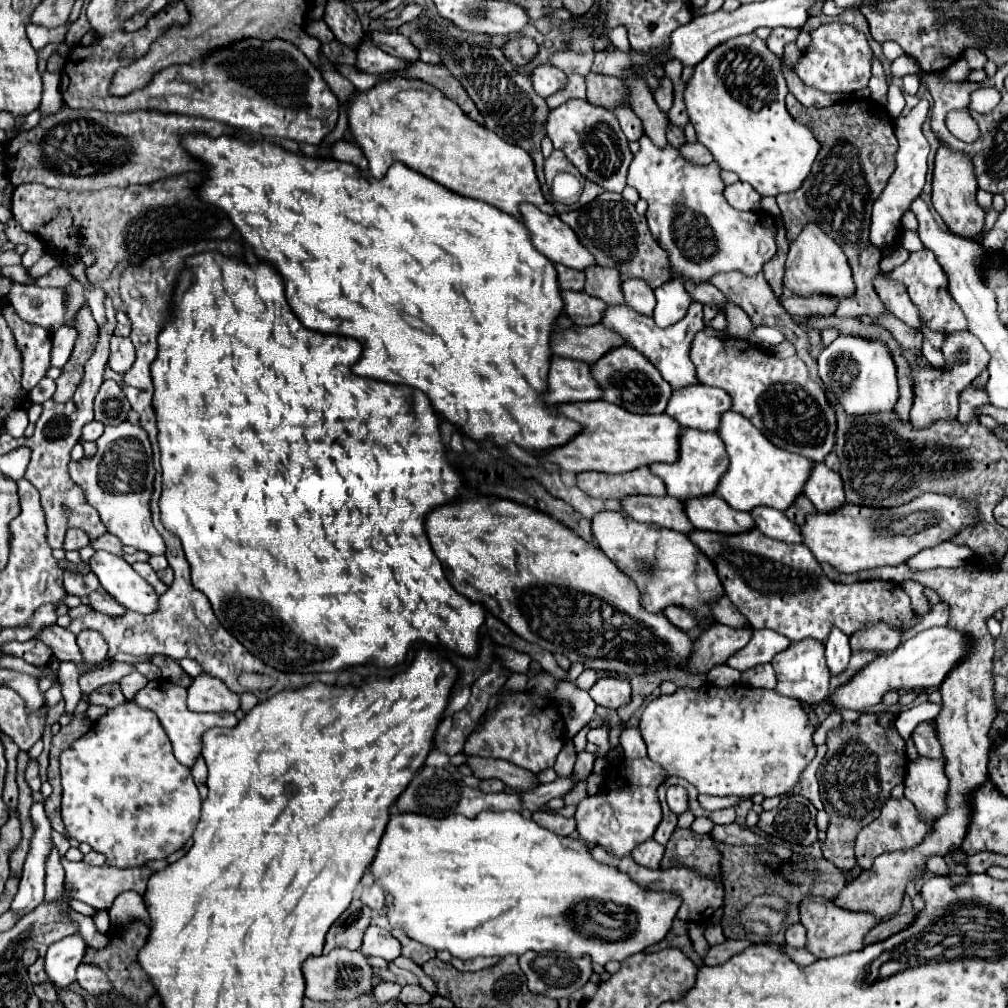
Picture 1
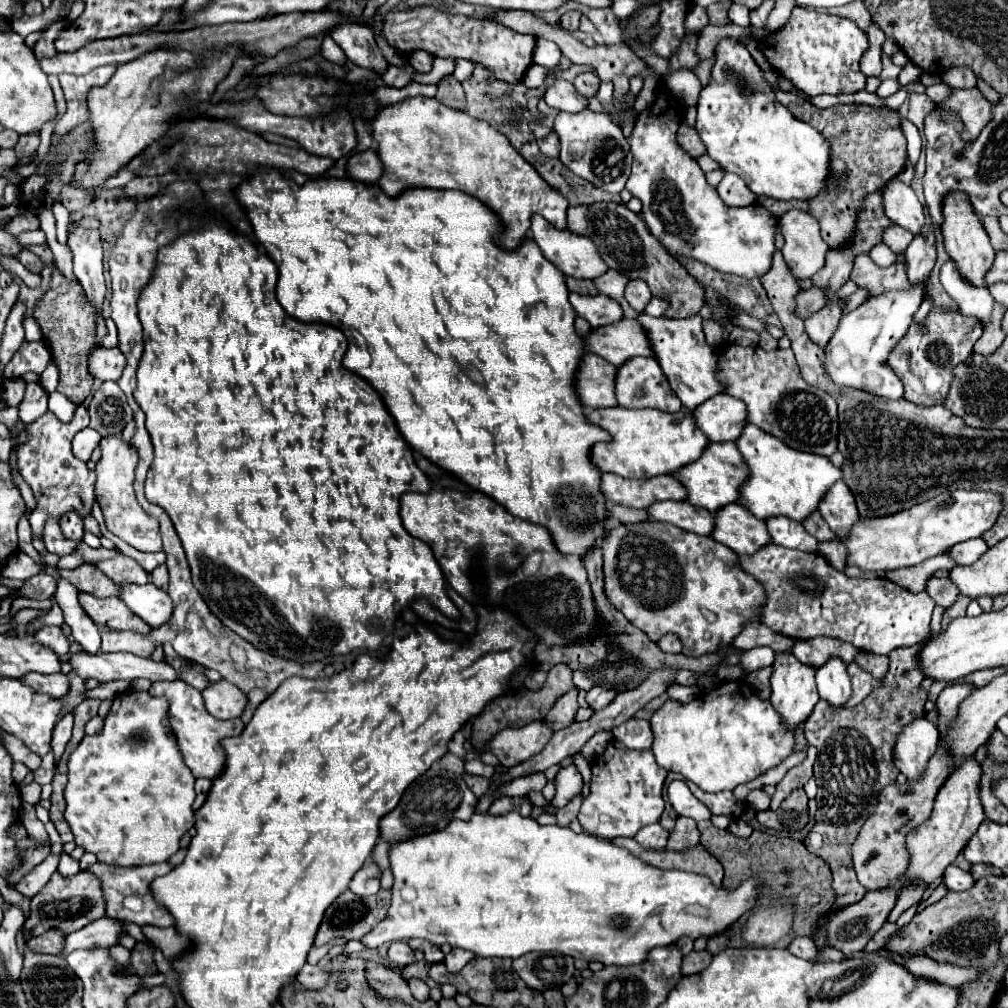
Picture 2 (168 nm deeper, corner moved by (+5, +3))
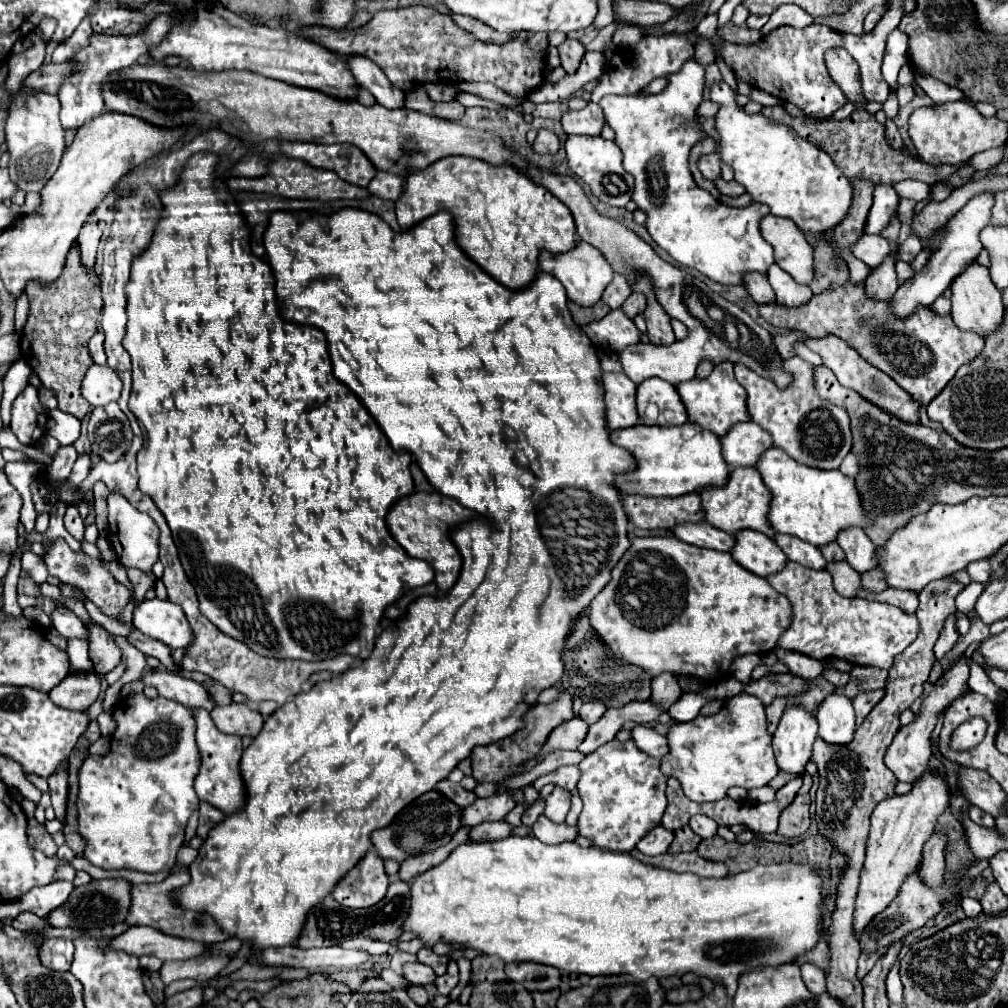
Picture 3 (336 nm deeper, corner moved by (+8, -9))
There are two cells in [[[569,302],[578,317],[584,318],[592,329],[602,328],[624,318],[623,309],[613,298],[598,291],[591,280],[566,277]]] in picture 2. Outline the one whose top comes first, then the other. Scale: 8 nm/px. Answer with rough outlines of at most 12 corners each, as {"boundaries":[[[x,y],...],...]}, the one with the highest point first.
{"boundaries":[[[566,277],[570,293],[595,296],[597,286],[591,280]],[[570,293],[578,317],[592,329],[624,318],[621,305],[605,294]]]}

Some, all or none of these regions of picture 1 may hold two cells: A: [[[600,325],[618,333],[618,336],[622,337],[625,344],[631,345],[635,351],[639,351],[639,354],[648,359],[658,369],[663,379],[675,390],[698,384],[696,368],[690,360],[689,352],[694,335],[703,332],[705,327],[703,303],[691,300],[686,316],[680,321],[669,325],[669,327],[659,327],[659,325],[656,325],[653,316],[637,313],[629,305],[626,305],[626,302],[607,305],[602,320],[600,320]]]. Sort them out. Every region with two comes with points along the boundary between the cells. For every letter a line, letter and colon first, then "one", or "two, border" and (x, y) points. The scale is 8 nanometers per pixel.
A: one

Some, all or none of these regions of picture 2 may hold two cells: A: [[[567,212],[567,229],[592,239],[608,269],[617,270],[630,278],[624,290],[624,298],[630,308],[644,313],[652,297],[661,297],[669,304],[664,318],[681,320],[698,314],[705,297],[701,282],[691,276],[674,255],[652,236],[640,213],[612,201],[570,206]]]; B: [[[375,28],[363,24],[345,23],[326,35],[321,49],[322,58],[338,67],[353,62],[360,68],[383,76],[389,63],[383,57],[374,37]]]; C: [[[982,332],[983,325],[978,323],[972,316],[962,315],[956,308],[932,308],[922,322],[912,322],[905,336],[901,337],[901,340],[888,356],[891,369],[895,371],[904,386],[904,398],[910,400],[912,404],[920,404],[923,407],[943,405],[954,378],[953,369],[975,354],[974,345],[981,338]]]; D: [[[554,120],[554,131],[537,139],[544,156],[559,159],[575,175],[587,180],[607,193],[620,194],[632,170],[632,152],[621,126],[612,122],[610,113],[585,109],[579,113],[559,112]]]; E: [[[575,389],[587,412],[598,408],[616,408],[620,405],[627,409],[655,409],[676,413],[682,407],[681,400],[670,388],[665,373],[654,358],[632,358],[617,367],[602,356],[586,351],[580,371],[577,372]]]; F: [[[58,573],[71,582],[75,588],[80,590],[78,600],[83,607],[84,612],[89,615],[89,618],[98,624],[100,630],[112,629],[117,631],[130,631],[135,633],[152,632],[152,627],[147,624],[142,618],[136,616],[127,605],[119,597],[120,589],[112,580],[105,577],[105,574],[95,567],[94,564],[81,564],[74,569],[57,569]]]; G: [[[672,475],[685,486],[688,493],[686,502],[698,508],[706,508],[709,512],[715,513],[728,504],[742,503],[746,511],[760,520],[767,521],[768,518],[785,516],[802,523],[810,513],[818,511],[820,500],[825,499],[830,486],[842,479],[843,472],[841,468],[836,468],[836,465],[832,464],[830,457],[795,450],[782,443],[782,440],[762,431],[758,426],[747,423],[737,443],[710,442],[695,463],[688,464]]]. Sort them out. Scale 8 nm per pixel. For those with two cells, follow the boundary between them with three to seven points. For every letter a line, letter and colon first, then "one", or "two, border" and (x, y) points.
A: two, border (630, 279), (642, 279), (648, 285), (652, 296)
B: two, border (330, 34), (330, 37), (339, 46), (348, 61)
C: one
D: two, border (554, 130), (560, 141), (559, 158)
E: two, border (618, 367), (615, 379), (615, 394), (619, 404)
F: two, border (80, 591), (82, 590), (102, 598), (118, 596)
G: two, border (736, 443), (735, 447), (744, 460), (746, 467), (745, 479), (739, 487), (740, 502)

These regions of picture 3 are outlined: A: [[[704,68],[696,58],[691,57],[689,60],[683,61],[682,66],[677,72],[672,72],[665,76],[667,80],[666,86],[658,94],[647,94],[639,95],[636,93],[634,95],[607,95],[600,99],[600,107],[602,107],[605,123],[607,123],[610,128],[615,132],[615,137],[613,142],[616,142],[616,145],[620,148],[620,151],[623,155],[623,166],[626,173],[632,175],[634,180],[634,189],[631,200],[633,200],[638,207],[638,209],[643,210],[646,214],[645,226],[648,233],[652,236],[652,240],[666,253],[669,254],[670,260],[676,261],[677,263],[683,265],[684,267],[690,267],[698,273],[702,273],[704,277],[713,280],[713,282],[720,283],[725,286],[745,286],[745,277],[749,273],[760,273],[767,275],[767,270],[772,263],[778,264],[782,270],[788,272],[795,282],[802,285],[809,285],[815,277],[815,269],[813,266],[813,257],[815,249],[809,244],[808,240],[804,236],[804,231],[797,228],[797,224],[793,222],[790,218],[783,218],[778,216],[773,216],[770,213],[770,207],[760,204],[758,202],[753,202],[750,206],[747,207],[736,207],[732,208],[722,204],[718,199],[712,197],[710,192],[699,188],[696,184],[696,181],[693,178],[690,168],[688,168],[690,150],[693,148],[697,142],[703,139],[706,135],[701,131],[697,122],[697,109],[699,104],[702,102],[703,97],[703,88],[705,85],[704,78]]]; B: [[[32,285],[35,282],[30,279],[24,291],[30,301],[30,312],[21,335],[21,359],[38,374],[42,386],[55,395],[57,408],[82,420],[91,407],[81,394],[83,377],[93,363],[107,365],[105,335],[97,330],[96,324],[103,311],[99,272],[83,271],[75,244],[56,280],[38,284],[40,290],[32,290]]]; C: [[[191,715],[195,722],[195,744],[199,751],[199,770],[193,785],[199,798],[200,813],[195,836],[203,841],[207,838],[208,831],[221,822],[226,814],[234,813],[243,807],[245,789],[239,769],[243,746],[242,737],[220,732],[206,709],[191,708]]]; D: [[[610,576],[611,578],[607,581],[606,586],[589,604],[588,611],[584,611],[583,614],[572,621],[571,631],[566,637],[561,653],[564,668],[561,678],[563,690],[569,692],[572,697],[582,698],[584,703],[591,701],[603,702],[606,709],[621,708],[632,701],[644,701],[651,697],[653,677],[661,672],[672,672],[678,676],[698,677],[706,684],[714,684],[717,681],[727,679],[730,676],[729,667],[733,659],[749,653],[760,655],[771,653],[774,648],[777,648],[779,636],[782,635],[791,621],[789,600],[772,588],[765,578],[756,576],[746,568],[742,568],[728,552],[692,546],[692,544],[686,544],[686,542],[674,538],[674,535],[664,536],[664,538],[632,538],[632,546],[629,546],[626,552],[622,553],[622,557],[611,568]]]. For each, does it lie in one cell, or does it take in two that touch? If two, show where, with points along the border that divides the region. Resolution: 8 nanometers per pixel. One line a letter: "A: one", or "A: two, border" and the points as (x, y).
A: two, border (770, 213), (767, 213), (761, 219), (760, 230), (761, 235), (773, 248), (775, 262)
B: two, border (97, 330), (89, 338), (86, 345), (93, 362)
C: two, border (199, 801), (208, 801), (224, 815)
D: two, border (588, 611), (590, 625), (611, 653), (627, 663), (639, 665), (652, 677)

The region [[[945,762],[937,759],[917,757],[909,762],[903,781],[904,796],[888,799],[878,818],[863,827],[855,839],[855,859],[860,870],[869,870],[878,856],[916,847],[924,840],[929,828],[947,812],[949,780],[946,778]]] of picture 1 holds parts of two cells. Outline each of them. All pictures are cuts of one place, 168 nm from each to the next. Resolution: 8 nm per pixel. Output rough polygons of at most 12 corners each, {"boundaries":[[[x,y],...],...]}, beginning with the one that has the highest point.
{"boundaries":[[[943,760],[909,762],[903,797],[930,827],[947,812]],[[906,797],[888,799],[855,839],[869,870],[878,856],[916,847],[930,826]]]}

